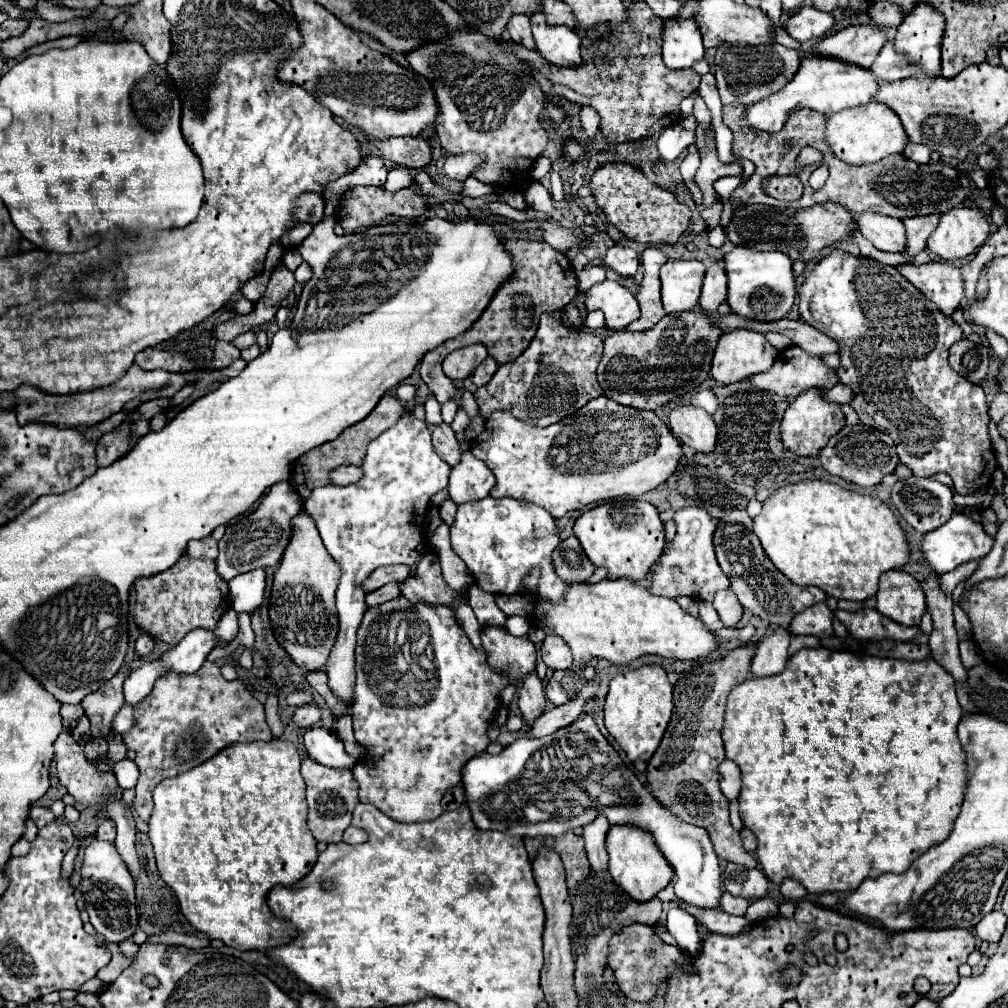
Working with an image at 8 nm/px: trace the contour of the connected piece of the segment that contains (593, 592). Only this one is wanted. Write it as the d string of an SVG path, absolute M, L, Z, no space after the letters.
M604 578L598 584L568 584L566 600L562 600L562 604L536 600L530 622L546 634L562 636L570 646L574 660L582 664L588 664L594 658L630 664L646 654L694 660L708 656L718 644L712 630L708 630L702 620L686 614L676 600L654 596L650 590L640 588L626 578Z

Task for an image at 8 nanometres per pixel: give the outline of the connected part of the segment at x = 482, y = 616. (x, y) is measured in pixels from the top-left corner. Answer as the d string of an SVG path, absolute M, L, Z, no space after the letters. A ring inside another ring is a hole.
M472 584L468 588L468 604L472 606L472 610L482 626L504 626L506 614L498 608L494 594L484 592L482 588Z

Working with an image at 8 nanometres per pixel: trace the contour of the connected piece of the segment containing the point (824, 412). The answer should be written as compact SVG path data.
M810 390L796 396L794 402L788 406L780 426L780 436L782 436L784 448L794 452L796 456L818 456L826 440L838 434L840 428L844 428L844 414L840 410L840 404L826 402L822 398L822 390Z

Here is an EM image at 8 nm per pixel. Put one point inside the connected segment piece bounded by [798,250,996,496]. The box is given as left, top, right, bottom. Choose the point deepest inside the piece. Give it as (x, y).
(894, 344)

